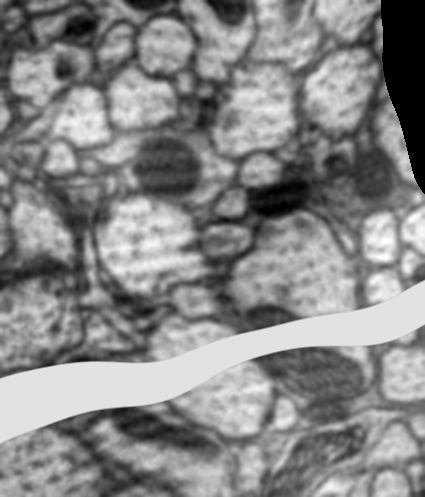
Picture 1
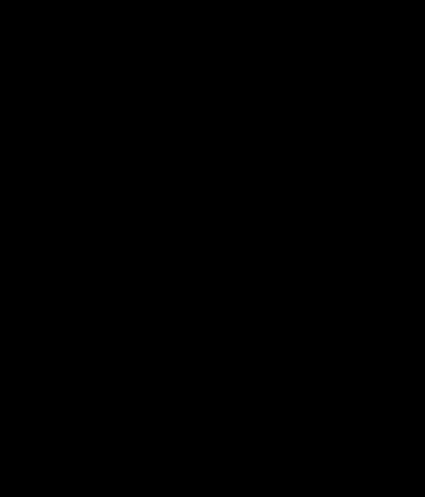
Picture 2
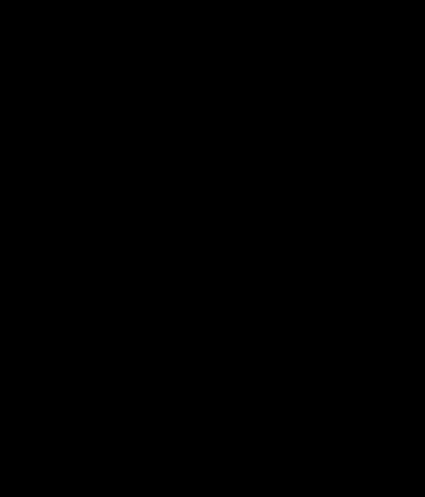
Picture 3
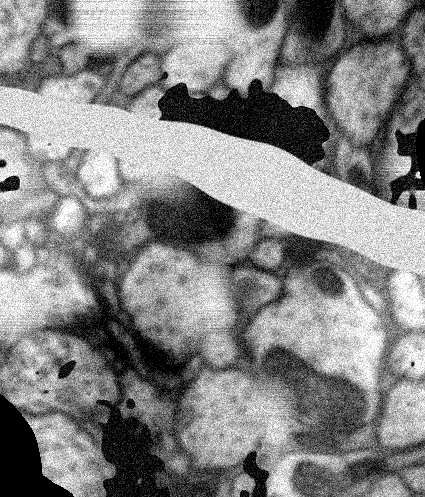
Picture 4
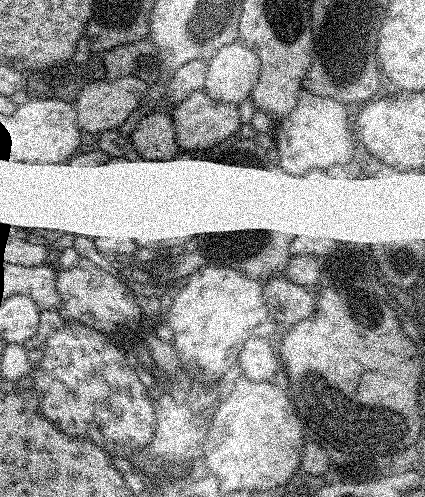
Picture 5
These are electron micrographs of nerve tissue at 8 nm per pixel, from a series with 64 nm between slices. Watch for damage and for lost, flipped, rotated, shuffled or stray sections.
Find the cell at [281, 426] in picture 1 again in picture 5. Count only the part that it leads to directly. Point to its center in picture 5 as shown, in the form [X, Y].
[316, 460]

